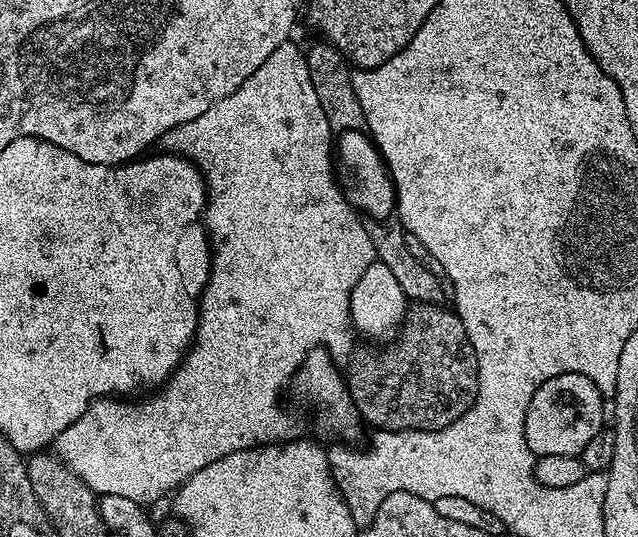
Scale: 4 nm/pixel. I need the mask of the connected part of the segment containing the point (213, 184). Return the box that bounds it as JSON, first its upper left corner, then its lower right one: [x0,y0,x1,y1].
[55,39,376,506]

